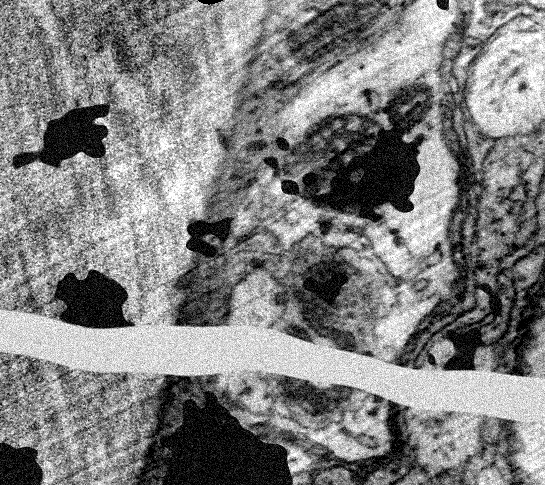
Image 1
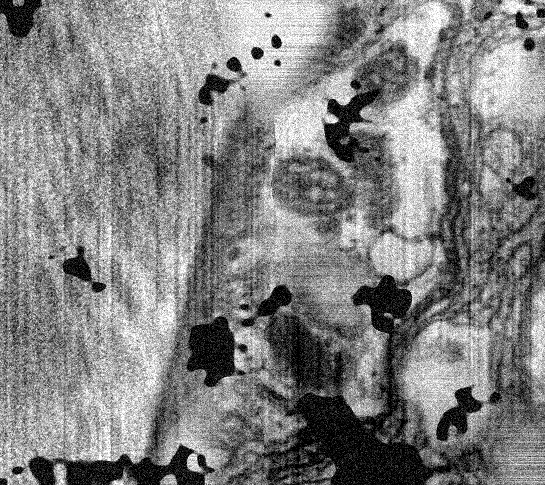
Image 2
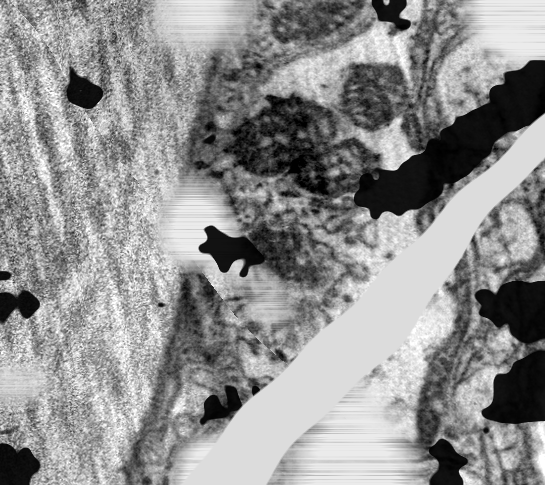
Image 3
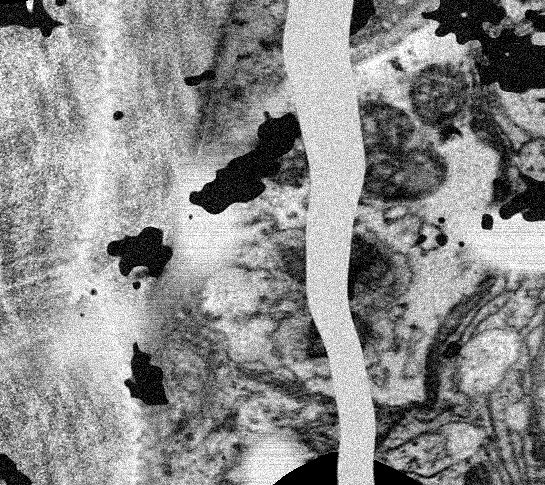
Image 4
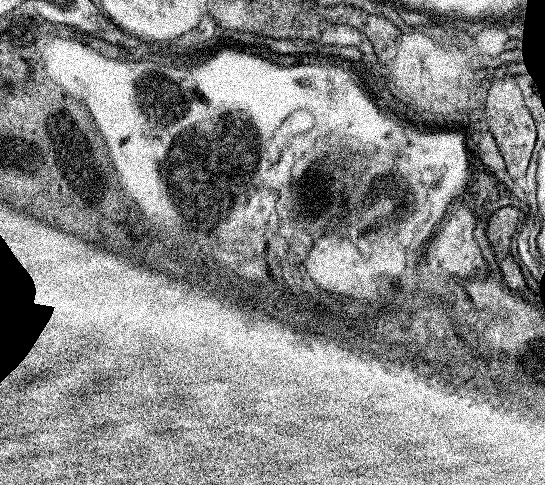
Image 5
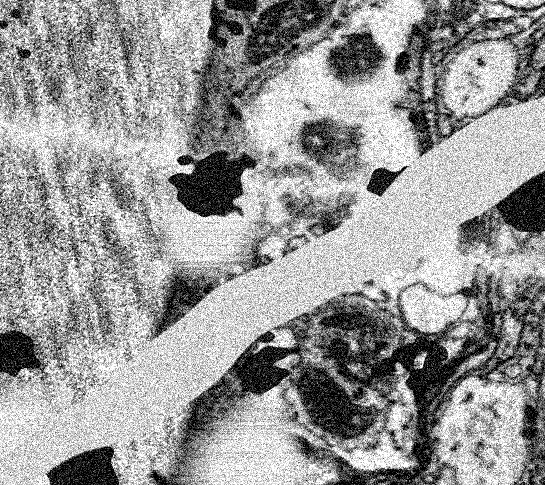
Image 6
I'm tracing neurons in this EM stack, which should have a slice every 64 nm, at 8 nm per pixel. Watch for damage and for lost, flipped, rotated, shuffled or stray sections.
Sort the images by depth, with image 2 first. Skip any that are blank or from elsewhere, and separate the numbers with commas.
2, 6, 1, 5, 4, 3

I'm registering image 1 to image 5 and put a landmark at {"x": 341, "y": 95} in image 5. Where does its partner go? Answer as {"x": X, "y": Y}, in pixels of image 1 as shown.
{"x": 426, "y": 295}

